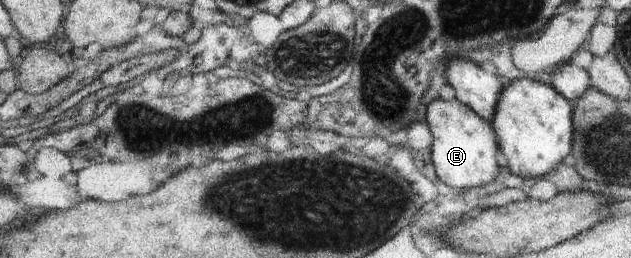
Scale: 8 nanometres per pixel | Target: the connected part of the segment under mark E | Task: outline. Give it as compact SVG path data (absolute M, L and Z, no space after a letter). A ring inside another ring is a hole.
M433 99L428 106L426 118L434 136L432 161L439 180L447 186L459 189L479 189L495 182L502 169L497 157L501 147L491 122L487 122L470 106L457 99Z

